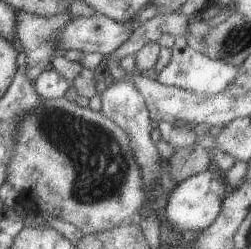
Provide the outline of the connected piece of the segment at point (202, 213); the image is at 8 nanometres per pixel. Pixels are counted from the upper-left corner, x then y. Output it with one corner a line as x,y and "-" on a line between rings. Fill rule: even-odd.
215,168
195,173
168,191
164,208
166,221
169,222
173,230
181,233
205,229
217,217
221,200
228,189
229,187
221,176
221,172

